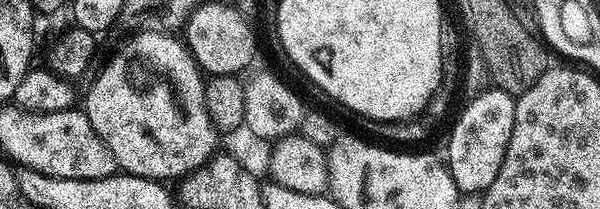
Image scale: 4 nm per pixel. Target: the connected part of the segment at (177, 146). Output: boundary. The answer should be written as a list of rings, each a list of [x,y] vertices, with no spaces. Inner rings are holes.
[[[168,32],[141,33],[133,37],[100,70],[94,86],[83,97],[83,112],[91,119],[91,127],[115,155],[118,170],[130,177],[169,183],[172,177],[184,179],[204,165],[218,152],[219,133],[209,121],[205,107],[206,78],[193,54],[176,36]]]

